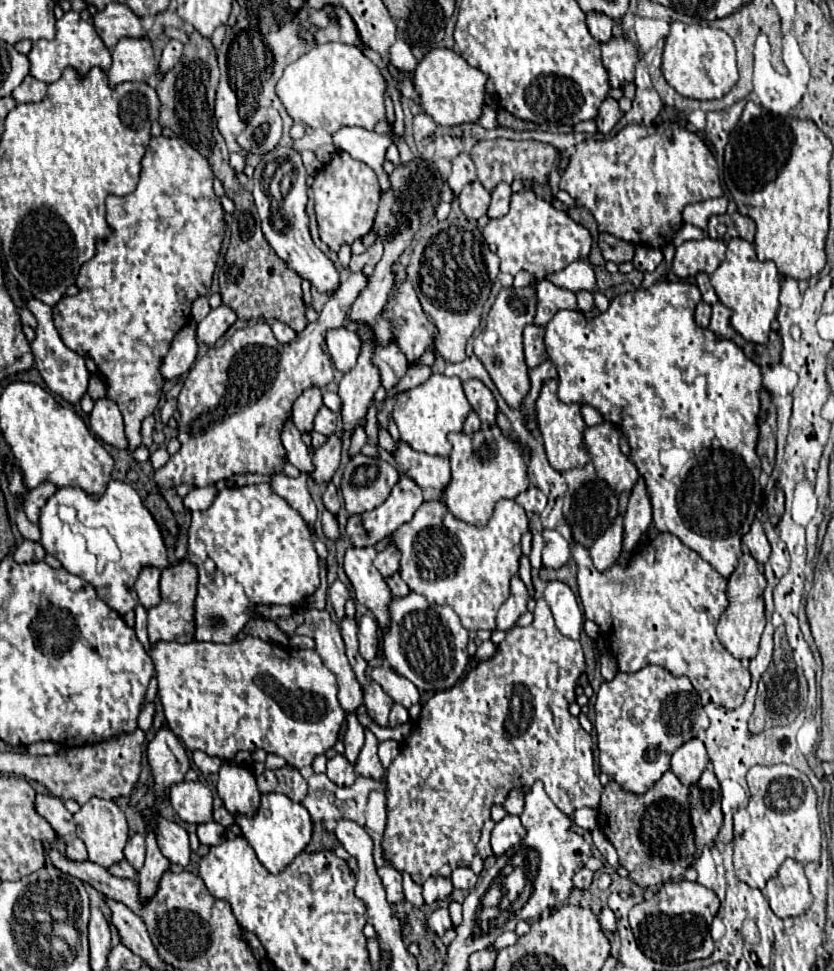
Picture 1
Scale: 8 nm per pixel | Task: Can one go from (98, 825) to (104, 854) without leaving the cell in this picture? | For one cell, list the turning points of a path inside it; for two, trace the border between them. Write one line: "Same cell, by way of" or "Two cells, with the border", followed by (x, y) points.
Same cell, by way of (102, 838)

